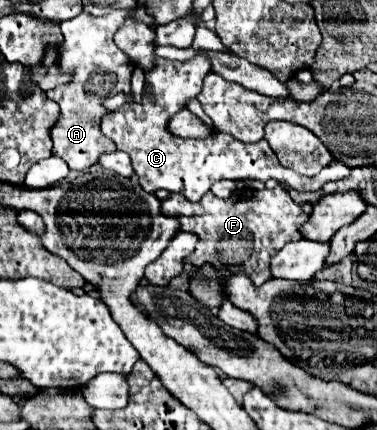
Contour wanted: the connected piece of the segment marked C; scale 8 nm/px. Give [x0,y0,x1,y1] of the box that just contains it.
[101,56,349,202]

